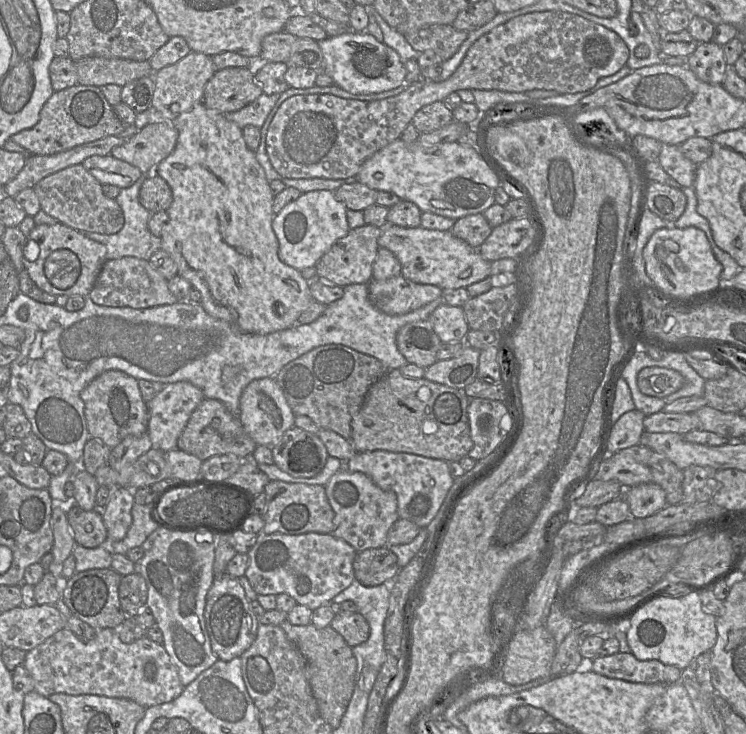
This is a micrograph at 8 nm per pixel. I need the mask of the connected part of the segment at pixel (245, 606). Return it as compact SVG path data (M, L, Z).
M228 574L216 576L208 590L204 620L212 651L222 661L240 657L255 640L260 625L238 578Z

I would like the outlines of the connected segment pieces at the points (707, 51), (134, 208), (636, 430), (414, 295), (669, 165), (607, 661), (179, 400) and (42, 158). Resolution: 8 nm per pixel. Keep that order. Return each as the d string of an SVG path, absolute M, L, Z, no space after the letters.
M713 41L699 43L686 66L702 82L722 85L727 68L723 47Z
M143 174L132 186L121 189L118 196L115 198L124 215L124 225L119 232L107 235L96 232L80 231L86 237L106 246L106 260L132 256L149 261L152 254L159 249L160 238L156 238L148 227L148 220L152 213L142 206L139 201L139 191L144 179L145 175Z
M637 409L624 413L614 424L608 443L608 455L637 445L644 433L645 414Z
M403 275L386 280L372 279L367 285L370 302L388 315L403 315L417 310L444 292L440 287L415 283Z
M662 144L658 163L670 178L685 187L693 187L697 166L686 158L679 146Z
M618 652L609 656L597 656L593 659L593 671L603 676L641 684L674 684L681 677L681 669L667 665L659 660L639 660L631 652Z
M189 382L166 384L164 389L148 402L149 420L147 433L151 440L152 448L163 452L178 449L177 441L179 436L186 427L194 410L204 399L202 391Z
M108 136L52 155L28 155L21 171L3 187L8 196L14 198L20 191L34 188L40 180L50 174L82 164L91 156L110 155L113 148L124 144L127 140L128 138Z

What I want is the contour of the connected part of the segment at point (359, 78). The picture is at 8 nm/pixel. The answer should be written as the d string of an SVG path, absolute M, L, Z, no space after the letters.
M349 30L344 34L317 42L324 57L322 71L347 92L352 94L385 92L399 87L406 78L405 64L398 53L368 32Z

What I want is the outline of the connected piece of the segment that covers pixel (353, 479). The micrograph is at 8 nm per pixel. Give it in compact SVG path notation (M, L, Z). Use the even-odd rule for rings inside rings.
M342 468L325 485L325 492L335 513L332 535L345 540L357 552L385 547L387 534L399 519L397 496L378 487L366 474Z

